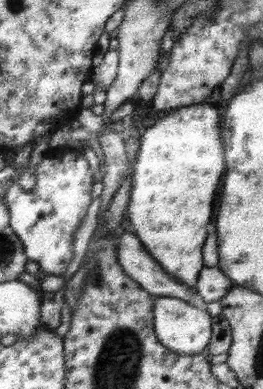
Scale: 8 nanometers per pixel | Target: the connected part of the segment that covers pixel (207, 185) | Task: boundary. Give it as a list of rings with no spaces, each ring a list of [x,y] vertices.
[[[207,102],[178,108],[174,113],[167,111],[165,117],[154,121],[154,125],[142,129],[140,148],[134,166],[131,166],[134,171],[131,174],[132,190],[126,210],[130,225],[136,229],[140,241],[152,249],[152,257],[160,261],[162,268],[192,288],[198,283],[202,269],[202,245],[212,215],[212,199],[224,173],[224,147],[218,131],[218,117],[218,107]]]

